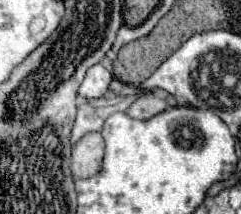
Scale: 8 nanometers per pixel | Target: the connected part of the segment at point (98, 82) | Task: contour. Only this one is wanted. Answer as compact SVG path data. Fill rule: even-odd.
M93 64L85 74L85 80L79 88L79 94L87 100L101 98L101 96L105 96L111 80L113 80L113 74L107 68L103 68L101 64Z

